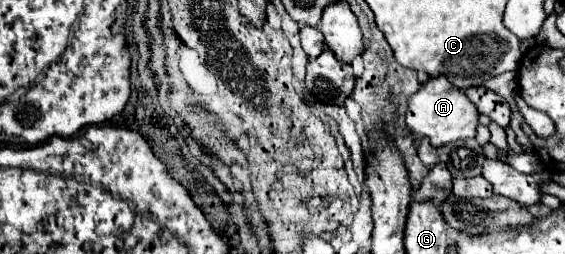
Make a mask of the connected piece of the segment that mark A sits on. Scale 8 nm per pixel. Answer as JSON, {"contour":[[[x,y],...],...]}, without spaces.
{"contour":[[[440,75],[440,77],[432,77],[426,85],[422,85],[420,91],[408,101],[406,125],[410,131],[426,135],[434,147],[442,147],[446,143],[476,135],[478,109],[464,95],[464,91],[452,87],[452,83],[444,75]]]}

